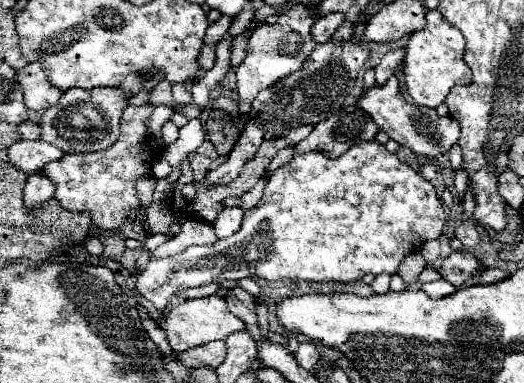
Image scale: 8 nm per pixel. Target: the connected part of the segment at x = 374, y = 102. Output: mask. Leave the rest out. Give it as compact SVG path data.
M391 75L385 85L373 85L371 89L363 91L363 95L357 99L357 105L375 119L381 131L385 131L399 145L413 149L417 155L435 159L449 151L459 139L459 123L455 123L451 117L437 117L431 121L427 113L421 113L419 107L407 103L399 91L399 81L395 75Z

